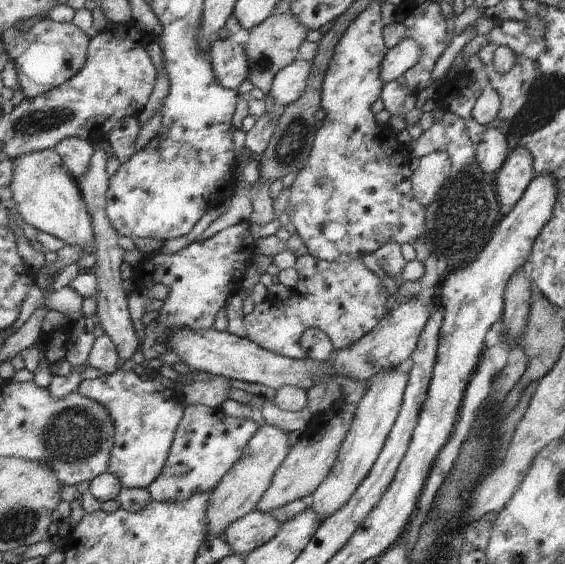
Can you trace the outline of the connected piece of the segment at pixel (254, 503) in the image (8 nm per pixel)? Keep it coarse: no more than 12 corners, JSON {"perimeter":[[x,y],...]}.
{"perimeter":[[266,424],[213,490],[208,539],[258,510],[291,452]]}

